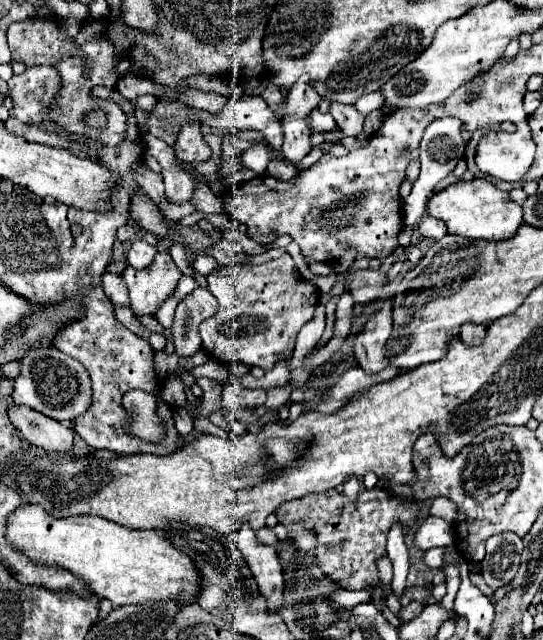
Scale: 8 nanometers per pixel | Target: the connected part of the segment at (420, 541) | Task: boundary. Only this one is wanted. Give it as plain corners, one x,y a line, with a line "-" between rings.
425,518
413,538
415,548
429,550
435,546
455,546
457,536
453,534
453,522
441,520
441,518

